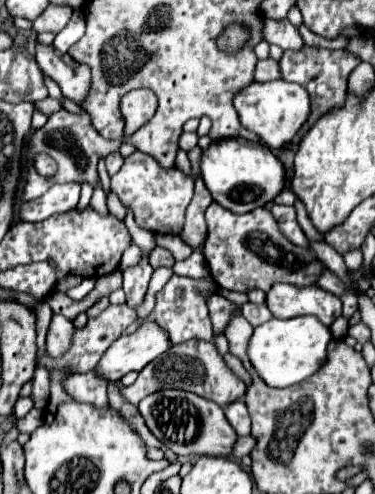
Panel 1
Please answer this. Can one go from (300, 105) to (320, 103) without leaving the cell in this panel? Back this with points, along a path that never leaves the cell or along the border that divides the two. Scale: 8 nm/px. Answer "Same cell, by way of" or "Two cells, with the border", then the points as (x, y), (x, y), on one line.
Two cells, with the border (280, 78), (286, 80), (286, 82), (302, 85), (311, 100), (310, 115), (306, 123), (294, 136), (294, 139), (288, 142), (283, 149)

